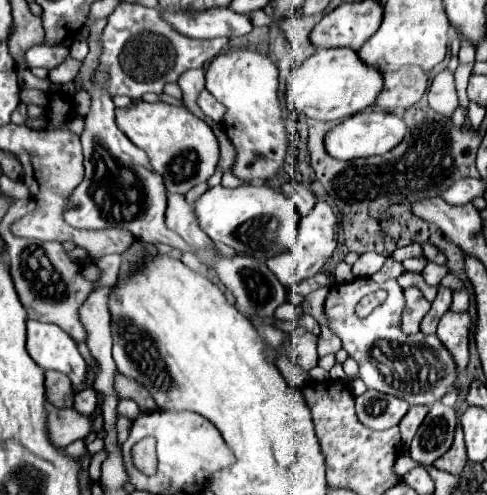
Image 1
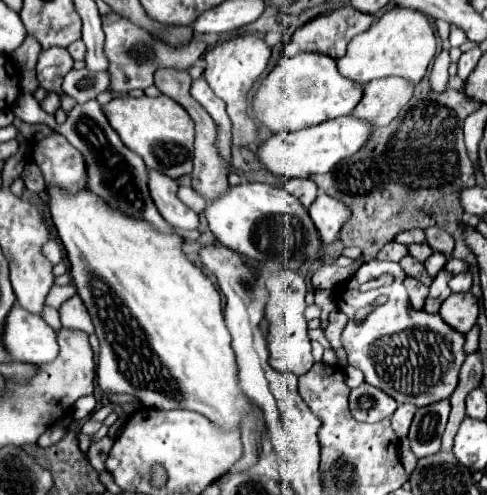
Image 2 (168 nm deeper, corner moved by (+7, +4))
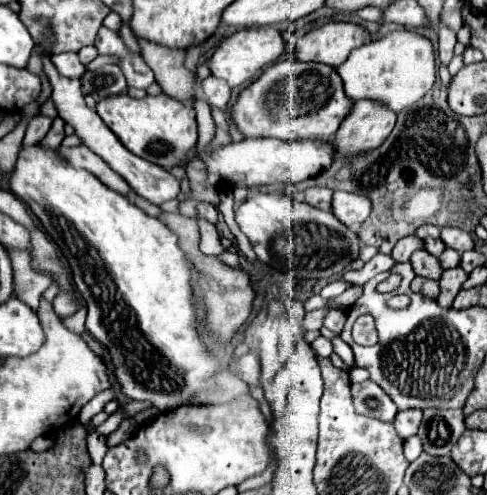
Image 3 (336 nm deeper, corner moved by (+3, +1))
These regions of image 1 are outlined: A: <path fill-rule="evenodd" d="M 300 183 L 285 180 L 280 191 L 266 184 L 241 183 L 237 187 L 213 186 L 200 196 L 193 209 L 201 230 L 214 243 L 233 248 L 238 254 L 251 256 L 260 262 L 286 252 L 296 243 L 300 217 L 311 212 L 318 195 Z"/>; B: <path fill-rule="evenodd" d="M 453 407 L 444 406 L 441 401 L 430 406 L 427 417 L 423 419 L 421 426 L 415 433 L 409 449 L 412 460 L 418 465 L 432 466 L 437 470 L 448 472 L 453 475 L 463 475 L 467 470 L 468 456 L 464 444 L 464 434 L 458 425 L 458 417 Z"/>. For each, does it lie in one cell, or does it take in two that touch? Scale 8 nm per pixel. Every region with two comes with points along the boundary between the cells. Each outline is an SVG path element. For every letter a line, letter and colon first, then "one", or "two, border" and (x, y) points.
A: two, border (281, 189), (282, 193), (295, 205), (299, 217)
B: two, border (458, 426), (454, 431), (450, 447), (431, 464)

